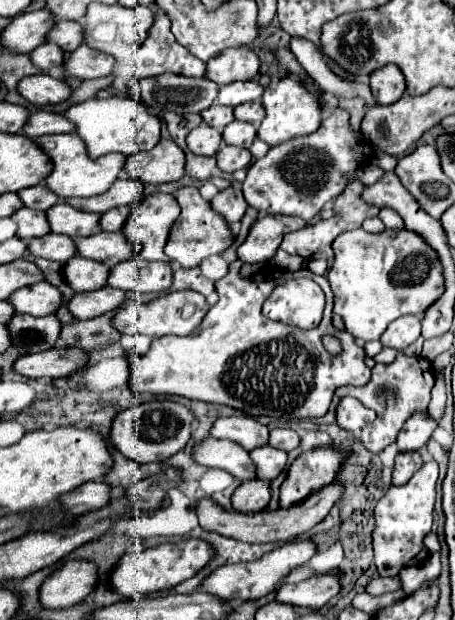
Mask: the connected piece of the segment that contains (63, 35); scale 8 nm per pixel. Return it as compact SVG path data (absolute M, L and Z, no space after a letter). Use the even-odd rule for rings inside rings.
M58 20L48 34L48 42L58 44L66 52L74 52L84 42L84 28L80 22Z

